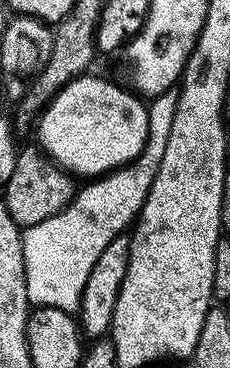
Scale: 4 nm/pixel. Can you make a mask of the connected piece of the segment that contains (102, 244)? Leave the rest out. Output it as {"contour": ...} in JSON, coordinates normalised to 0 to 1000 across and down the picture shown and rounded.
{"contour":[[[757,242],[670,258],[639,291],[639,399],[604,424],[557,451],[522,451],[478,473],[348,503],[326,535],[287,565],[248,576],[248,587],[213,587],[213,598],[178,598],[178,609],[96,628],[117,804],[157,834],[243,832],[296,848],[339,845],[370,761],[387,761],[422,696],[439,696],[474,652],[539,633],[604,590],[648,511],[665,511],[665,478],[683,478],[683,457],[700,457],[700,435],[717,427],[717,389],[735,380],[735,348],[752,348],[770,277],[774,253]]]}

